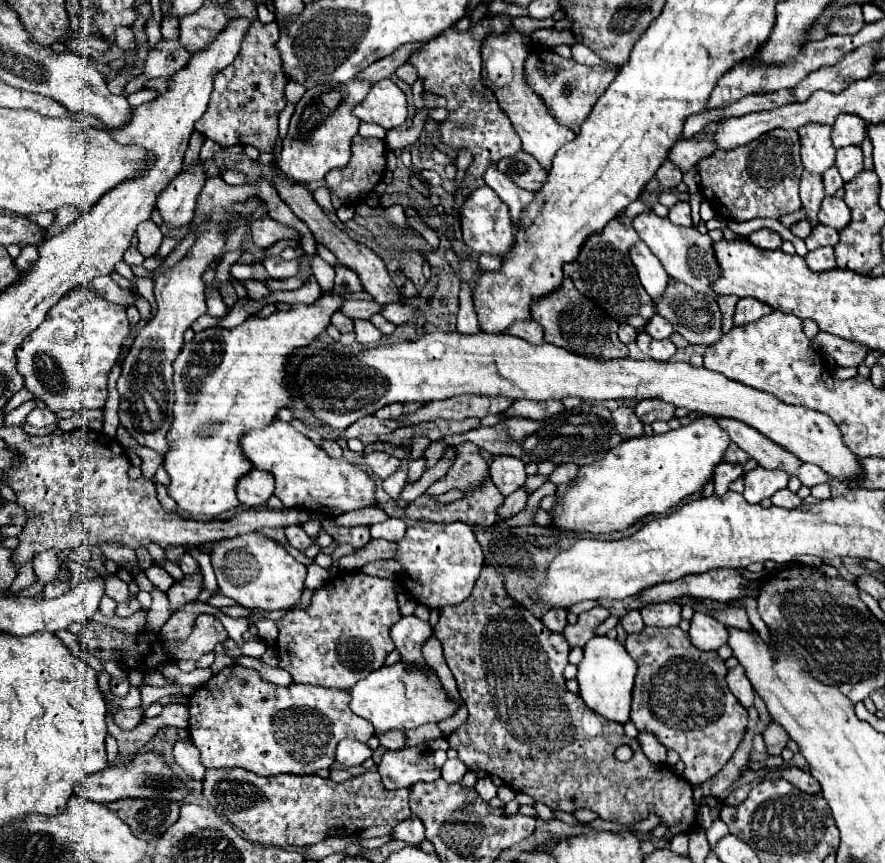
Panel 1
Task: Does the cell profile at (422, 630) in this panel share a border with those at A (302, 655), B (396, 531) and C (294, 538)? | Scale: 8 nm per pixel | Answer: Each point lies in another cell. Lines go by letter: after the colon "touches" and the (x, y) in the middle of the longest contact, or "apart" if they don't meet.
A: touches (390, 634)
B: apart
C: apart

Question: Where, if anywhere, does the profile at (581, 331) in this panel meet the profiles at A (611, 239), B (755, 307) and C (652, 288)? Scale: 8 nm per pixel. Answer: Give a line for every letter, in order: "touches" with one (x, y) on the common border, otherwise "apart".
A: touches (591, 299)
B: apart
C: apart

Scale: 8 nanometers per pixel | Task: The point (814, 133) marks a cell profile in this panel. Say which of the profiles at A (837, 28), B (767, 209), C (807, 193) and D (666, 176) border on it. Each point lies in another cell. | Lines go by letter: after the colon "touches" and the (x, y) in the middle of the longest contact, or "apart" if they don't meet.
A: apart
B: touches (799, 149)
C: touches (811, 172)
D: apart

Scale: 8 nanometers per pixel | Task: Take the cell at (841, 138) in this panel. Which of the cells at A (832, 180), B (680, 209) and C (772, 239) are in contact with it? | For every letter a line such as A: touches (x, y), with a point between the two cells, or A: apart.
A: apart
B: apart
C: apart

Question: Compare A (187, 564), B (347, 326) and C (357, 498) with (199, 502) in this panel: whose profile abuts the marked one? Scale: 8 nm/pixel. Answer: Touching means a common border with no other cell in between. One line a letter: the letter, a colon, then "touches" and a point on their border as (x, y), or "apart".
A: apart
B: touches (333, 314)
C: touches (245, 434)

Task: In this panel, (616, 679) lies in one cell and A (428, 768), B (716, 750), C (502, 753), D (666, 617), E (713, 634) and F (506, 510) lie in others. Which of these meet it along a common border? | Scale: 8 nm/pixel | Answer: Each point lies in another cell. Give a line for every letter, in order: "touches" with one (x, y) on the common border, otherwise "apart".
A: apart
B: touches (634, 678)
C: touches (596, 712)
D: apart
E: apart
F: apart

